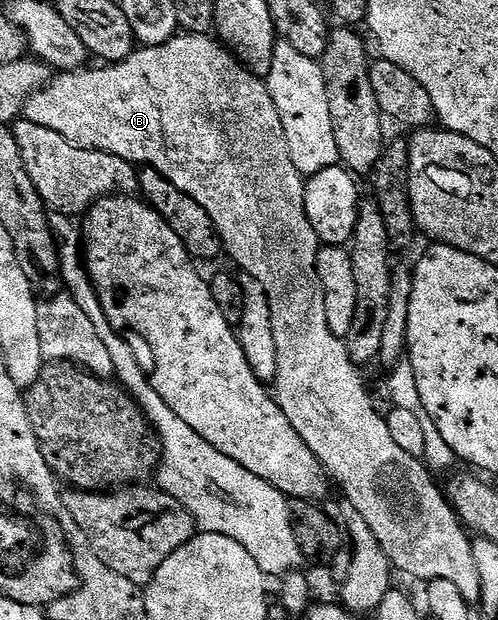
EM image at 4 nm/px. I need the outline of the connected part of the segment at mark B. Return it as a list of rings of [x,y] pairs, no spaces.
[[[188,33],[171,37],[164,45],[150,45],[147,47],[137,48],[124,61],[105,64],[104,69],[88,69],[81,67],[75,71],[62,71],[49,80],[44,88],[40,89],[24,105],[22,114],[23,120],[30,123],[38,123],[38,127],[50,127],[50,131],[58,131],[62,139],[70,139],[70,143],[81,145],[84,149],[97,149],[106,151],[110,155],[118,155],[126,159],[130,164],[137,167],[147,167],[157,169],[178,191],[186,191],[194,203],[202,206],[202,211],[210,215],[214,227],[220,232],[222,249],[225,254],[236,260],[237,270],[251,275],[262,283],[266,291],[266,299],[270,299],[270,315],[272,316],[272,326],[274,327],[274,344],[278,346],[278,375],[274,382],[274,396],[278,407],[282,407],[282,415],[290,419],[290,427],[298,431],[302,443],[314,451],[318,463],[322,463],[324,472],[328,474],[333,482],[340,484],[343,500],[349,501],[366,519],[370,531],[374,531],[374,539],[386,551],[386,555],[391,559],[393,566],[404,573],[409,573],[412,577],[417,577],[421,583],[427,583],[434,579],[446,579],[449,583],[454,583],[458,591],[462,591],[462,599],[470,603],[480,601],[480,592],[482,583],[478,579],[478,563],[474,563],[474,551],[472,550],[473,538],[469,536],[463,525],[460,524],[460,518],[456,515],[445,490],[435,485],[434,474],[423,460],[419,457],[406,455],[398,443],[394,443],[394,438],[390,435],[390,427],[387,420],[380,418],[374,413],[373,404],[371,403],[369,382],[364,382],[361,366],[356,365],[350,359],[346,351],[341,334],[330,331],[330,322],[326,319],[326,299],[324,292],[320,289],[320,280],[316,274],[316,264],[318,263],[318,251],[322,248],[322,243],[306,215],[304,206],[304,182],[305,178],[294,167],[294,159],[290,159],[290,147],[286,143],[286,131],[282,131],[282,119],[278,115],[278,107],[274,107],[274,99],[270,95],[265,78],[256,77],[246,68],[241,61],[237,61],[231,52],[219,40],[211,36],[199,37],[196,33]]]

